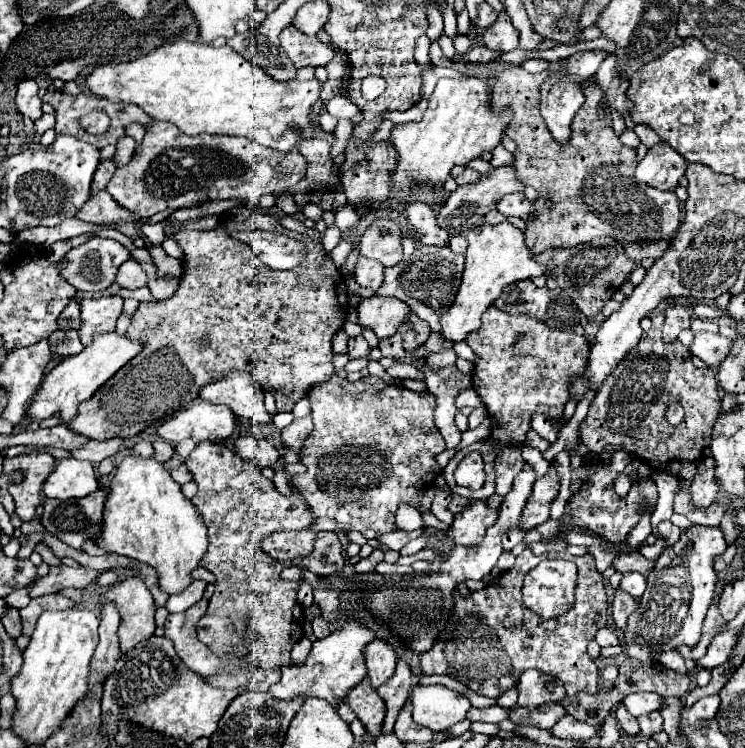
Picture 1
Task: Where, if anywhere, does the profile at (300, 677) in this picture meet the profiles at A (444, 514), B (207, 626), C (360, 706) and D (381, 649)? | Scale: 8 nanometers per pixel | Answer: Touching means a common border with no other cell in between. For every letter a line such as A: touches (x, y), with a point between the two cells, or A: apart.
A: apart
B: touches (280, 676)
C: touches (354, 687)
D: touches (362, 657)

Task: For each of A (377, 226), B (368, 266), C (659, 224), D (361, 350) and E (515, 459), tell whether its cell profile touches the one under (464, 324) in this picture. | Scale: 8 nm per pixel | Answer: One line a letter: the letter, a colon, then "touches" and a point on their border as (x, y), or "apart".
A: apart
B: apart
C: touches (526, 245)
D: apart
E: apart

